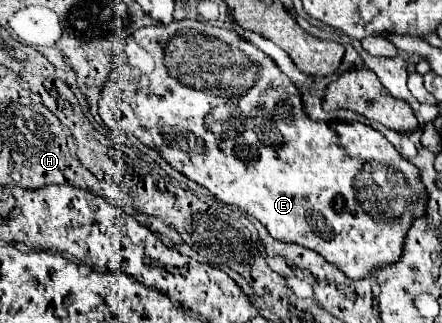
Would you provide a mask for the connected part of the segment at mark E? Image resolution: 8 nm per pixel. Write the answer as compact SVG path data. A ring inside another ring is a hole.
M181 20L181 22L171 22L167 26L157 24L157 26L147 26L137 30L135 34L131 34L125 40L123 52L119 52L115 56L115 68L109 72L111 82L103 84L101 90L101 98L99 98L99 116L101 120L111 126L111 128L121 128L125 132L131 132L133 136L139 138L141 144L145 144L147 148L159 152L159 156L169 162L175 170L179 170L181 174L185 174L189 180L205 186L213 196L217 196L221 202L229 204L229 206L237 206L243 212L247 212L249 216L257 218L269 232L269 236L273 236L275 240L281 242L295 242L301 244L305 248L311 248L315 252L319 252L325 260L337 264L349 278L359 280L365 274L373 272L375 268L383 266L383 264L391 264L401 256L403 250L403 240L405 234L409 230L411 218L419 216L425 212L425 192L421 186L421 178L419 178L419 170L407 162L387 140L381 132L373 130L367 124L361 122L313 122L311 118L307 118L303 104L301 104L301 96L297 92L297 88L291 84L291 80L279 70L277 78L263 78L261 76L261 64L255 64L249 60L249 56L241 50L241 46L233 46L233 44L241 44L241 38L237 36L235 30L227 30L227 28L215 28L207 22L197 22L197 20Z

